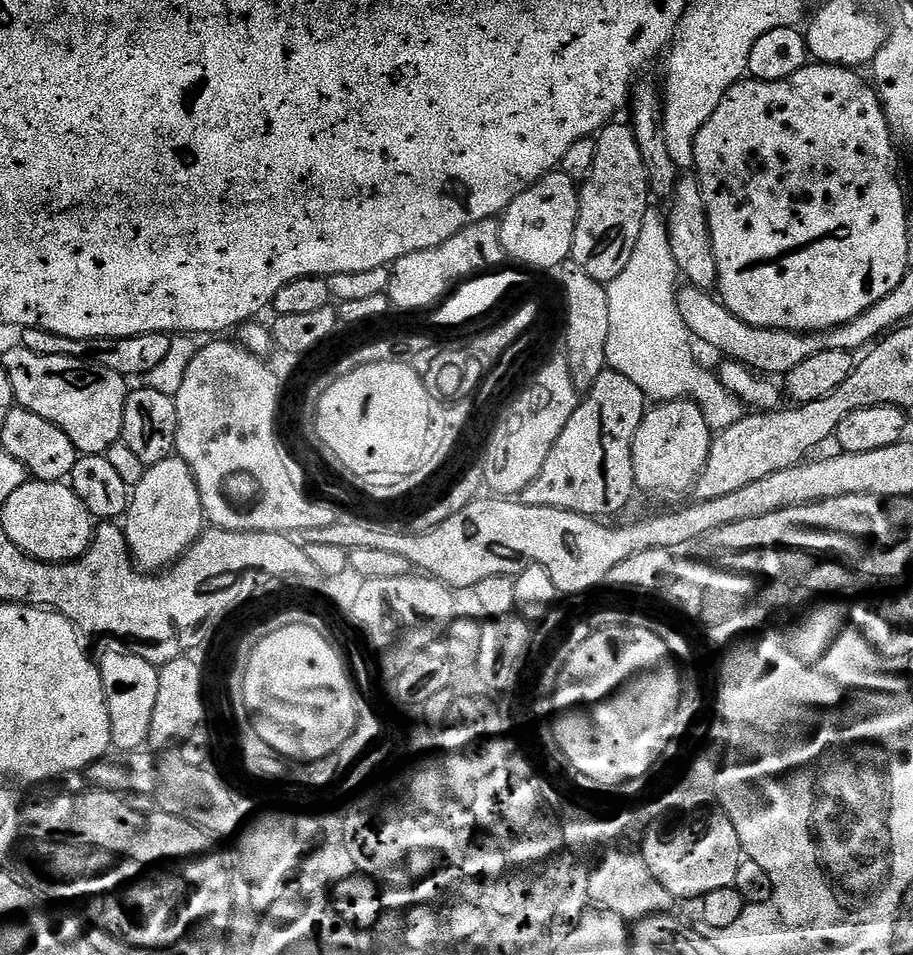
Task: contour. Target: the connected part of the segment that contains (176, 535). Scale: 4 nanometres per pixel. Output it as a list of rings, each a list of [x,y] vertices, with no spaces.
[[[173,454],[162,462],[145,467],[142,482],[131,489],[128,510],[122,517],[122,527],[133,561],[148,574],[156,574],[172,567],[184,555],[184,551],[202,535],[206,528],[206,517],[202,498],[198,494],[198,482],[190,466],[180,456]]]

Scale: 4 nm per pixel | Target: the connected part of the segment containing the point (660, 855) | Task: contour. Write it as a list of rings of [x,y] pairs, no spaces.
[[[715,803],[712,804],[698,805],[669,836],[664,832],[659,832],[659,827],[656,826],[650,827],[644,833],[642,855],[646,866],[650,870],[650,874],[654,874],[654,878],[658,878],[658,882],[662,886],[666,886],[666,890],[670,890],[670,894],[677,901],[699,901],[706,894],[710,894],[710,890],[733,887],[738,878],[738,866],[742,859],[738,830],[734,830],[734,822],[730,822],[726,810]]]

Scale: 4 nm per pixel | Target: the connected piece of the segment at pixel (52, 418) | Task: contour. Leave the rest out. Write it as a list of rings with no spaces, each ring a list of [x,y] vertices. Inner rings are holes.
[[[18,347],[10,350],[2,358],[2,366],[10,378],[12,395],[15,403],[21,408],[38,414],[38,418],[46,418],[46,422],[54,422],[70,442],[74,442],[80,456],[103,456],[110,446],[121,443],[124,435],[124,411],[130,391],[129,381],[110,370],[95,359],[70,358],[69,356],[51,356],[50,354],[34,354],[34,350]]]

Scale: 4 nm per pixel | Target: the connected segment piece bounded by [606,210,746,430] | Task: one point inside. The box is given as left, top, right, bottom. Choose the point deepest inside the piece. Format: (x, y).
(648, 342)

